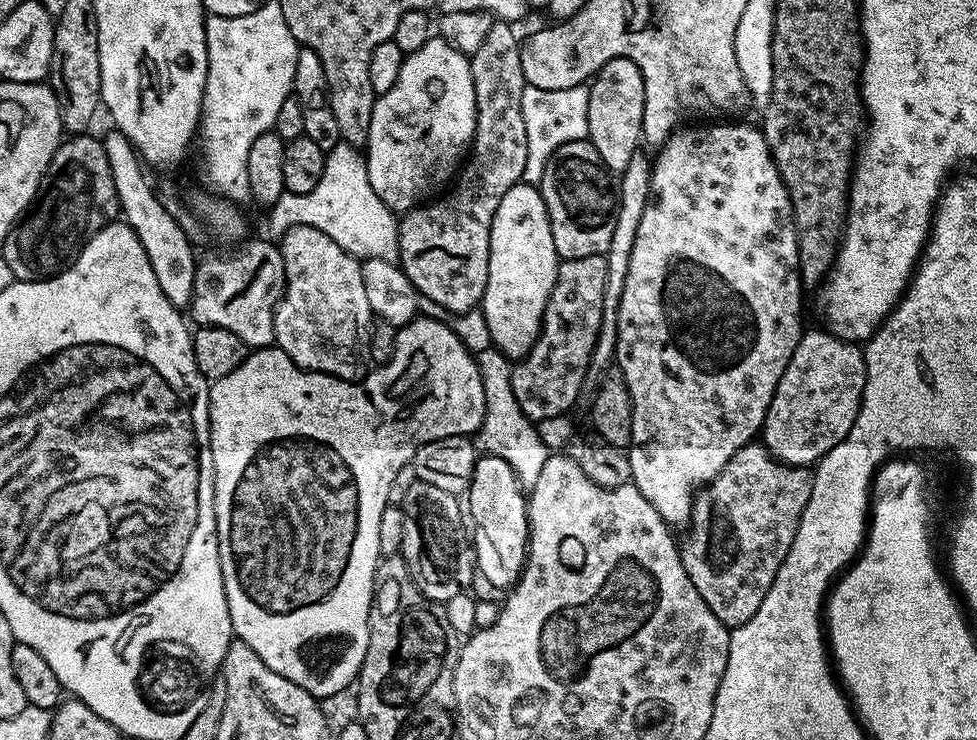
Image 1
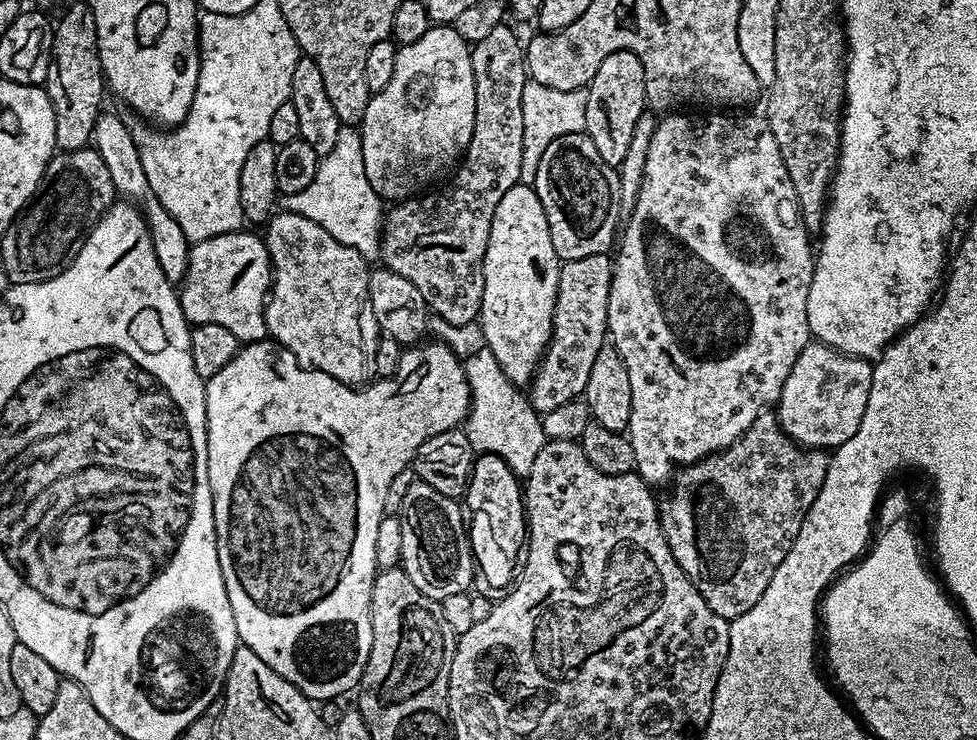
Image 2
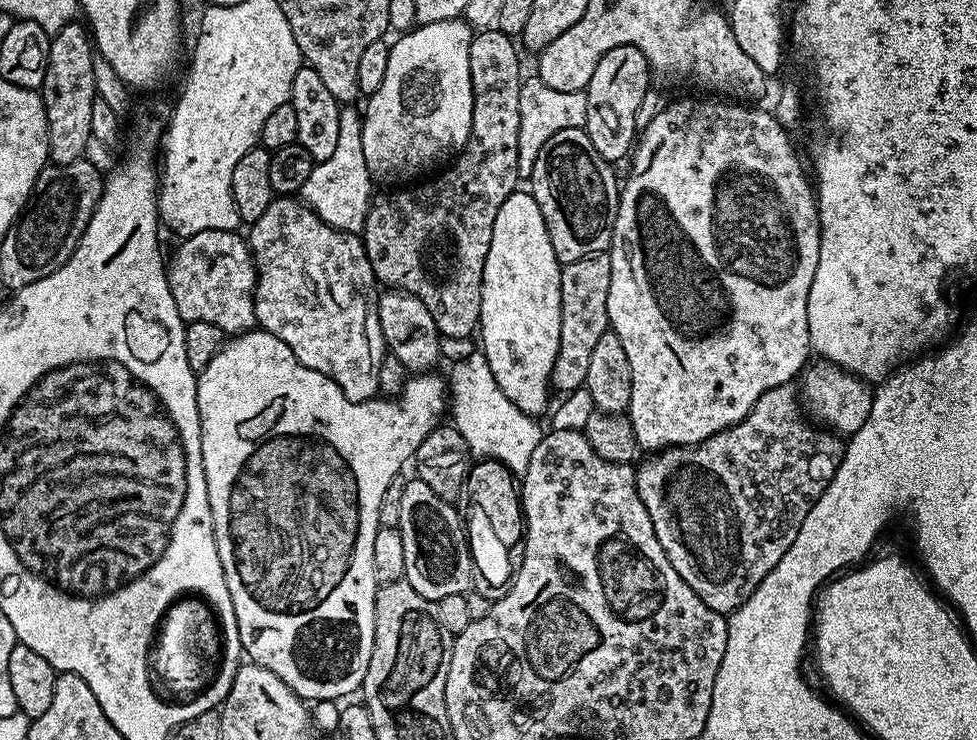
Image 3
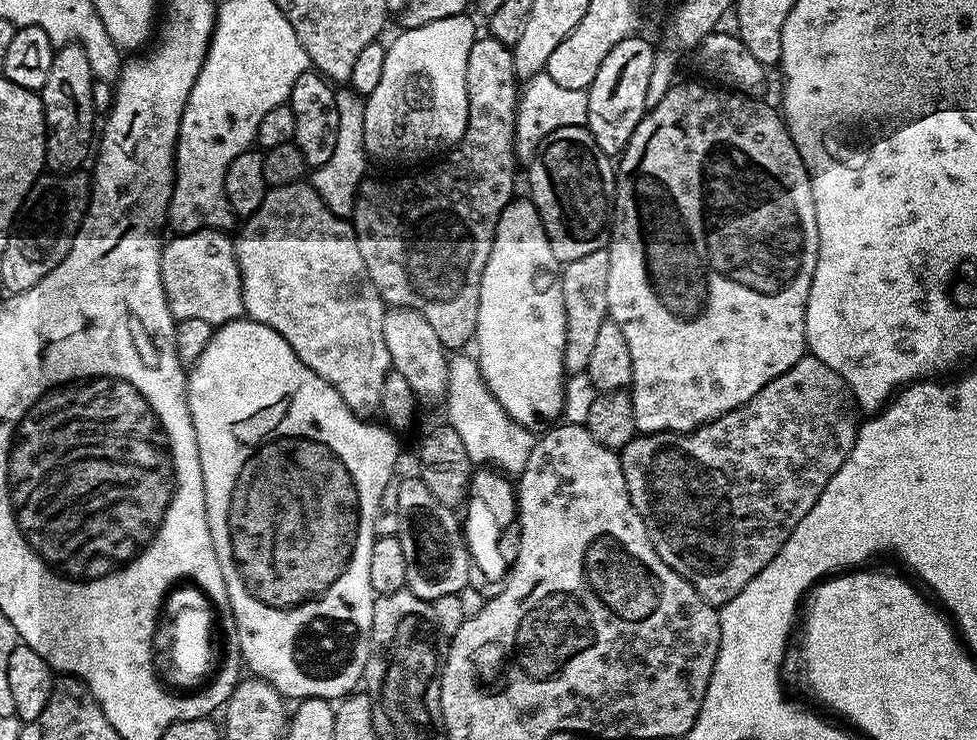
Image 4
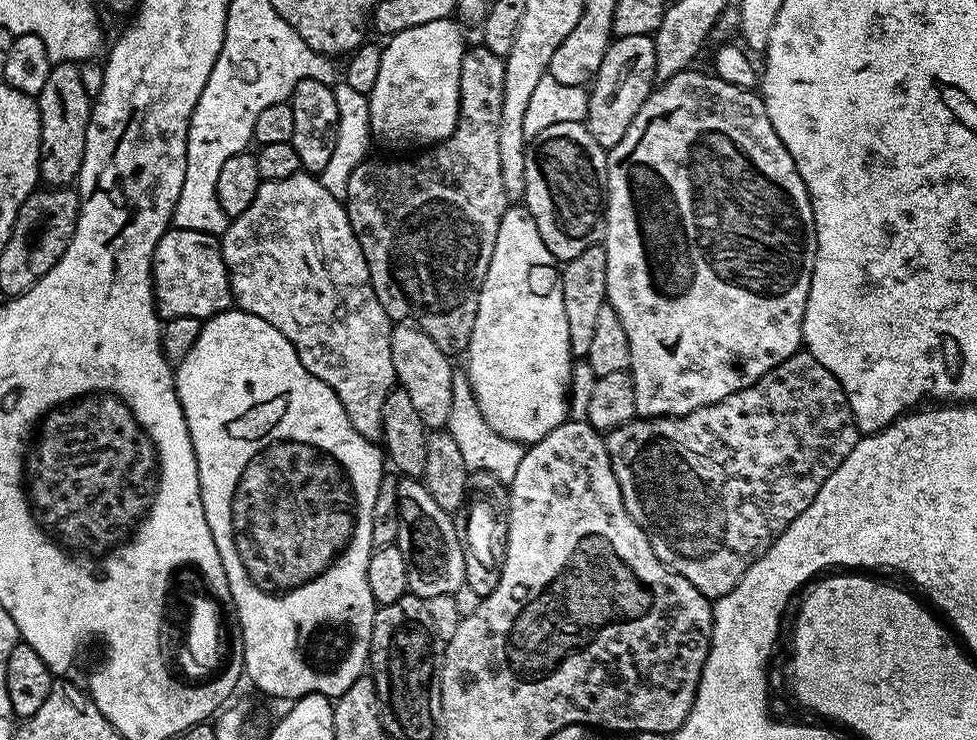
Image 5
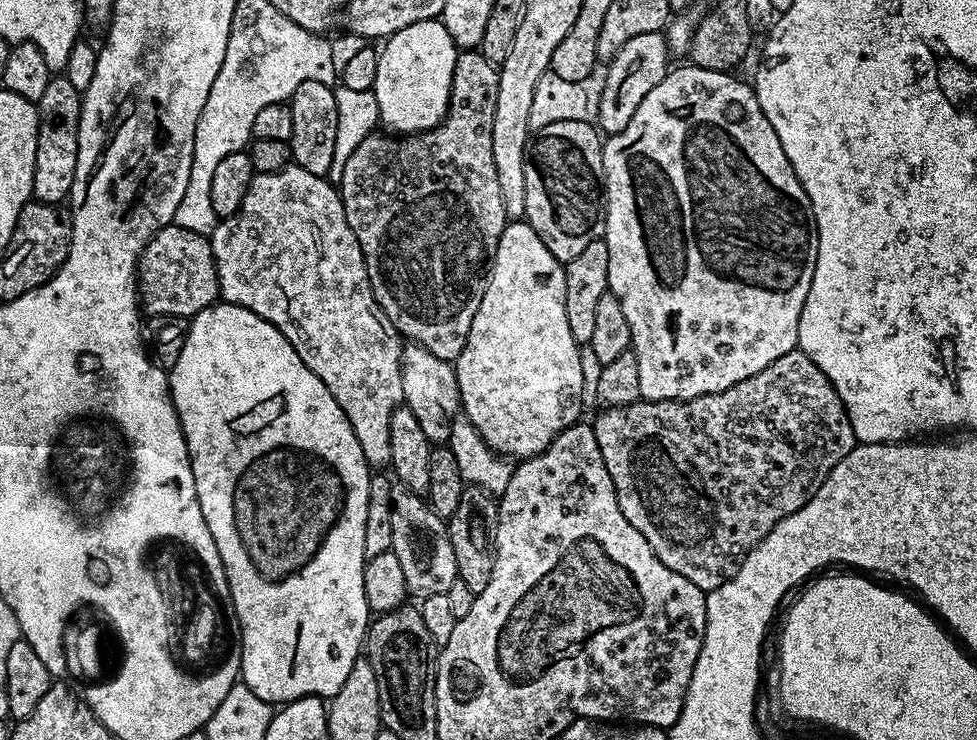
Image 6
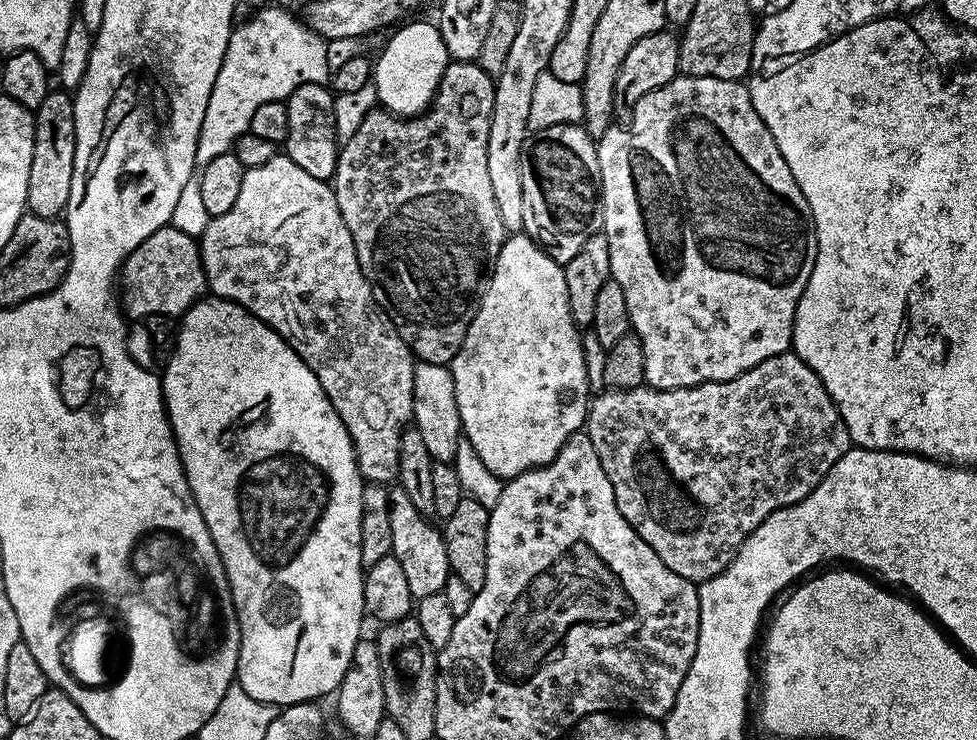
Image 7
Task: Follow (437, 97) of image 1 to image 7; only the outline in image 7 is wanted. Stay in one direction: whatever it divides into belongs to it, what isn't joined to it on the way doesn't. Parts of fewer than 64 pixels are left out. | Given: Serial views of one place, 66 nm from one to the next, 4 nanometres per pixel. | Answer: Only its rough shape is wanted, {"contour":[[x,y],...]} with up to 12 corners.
{"contour":[[435,23],[404,24],[374,60],[377,101],[428,111],[450,63]]}

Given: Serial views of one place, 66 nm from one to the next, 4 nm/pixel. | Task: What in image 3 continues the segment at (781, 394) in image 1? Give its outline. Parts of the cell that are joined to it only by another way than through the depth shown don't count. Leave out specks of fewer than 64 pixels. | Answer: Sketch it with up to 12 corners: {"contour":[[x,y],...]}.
{"contour":[[820,358],[798,380],[803,411],[837,434],[870,418],[873,389]]}

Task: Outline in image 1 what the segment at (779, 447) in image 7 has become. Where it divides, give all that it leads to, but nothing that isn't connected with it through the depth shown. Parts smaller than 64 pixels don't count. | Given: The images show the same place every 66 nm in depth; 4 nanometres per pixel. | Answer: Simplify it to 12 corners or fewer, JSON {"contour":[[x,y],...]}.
{"contour":[[742,446],[692,499],[680,560],[750,622],[810,502],[811,467]]}

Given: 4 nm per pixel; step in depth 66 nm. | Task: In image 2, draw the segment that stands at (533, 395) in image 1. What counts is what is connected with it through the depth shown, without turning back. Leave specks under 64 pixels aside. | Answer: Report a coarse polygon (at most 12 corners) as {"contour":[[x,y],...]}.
{"contour":[[613,257],[561,263],[536,413],[583,397],[608,336]]}

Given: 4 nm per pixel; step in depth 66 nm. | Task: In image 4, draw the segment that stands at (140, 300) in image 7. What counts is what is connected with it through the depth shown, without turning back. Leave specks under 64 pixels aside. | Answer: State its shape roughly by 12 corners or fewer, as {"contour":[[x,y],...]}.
{"contour":[[224,230],[173,235],[162,290],[176,321],[245,315]]}

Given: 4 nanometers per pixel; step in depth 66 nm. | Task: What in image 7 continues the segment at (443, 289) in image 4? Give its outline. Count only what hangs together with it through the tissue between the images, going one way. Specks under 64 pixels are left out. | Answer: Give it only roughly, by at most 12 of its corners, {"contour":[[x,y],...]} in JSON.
{"contour":[[493,77],[377,106],[334,191],[382,310],[451,365],[506,233]]}

